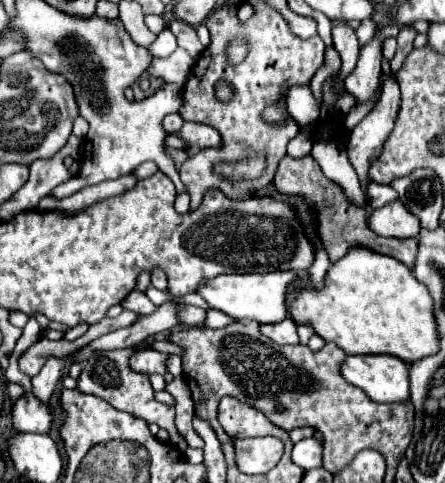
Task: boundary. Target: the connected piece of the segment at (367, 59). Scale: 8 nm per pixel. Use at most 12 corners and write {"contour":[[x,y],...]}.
{"contour":[[380,26],[360,52],[346,92],[356,106],[374,98],[380,86],[382,42],[396,38],[400,28]]}

